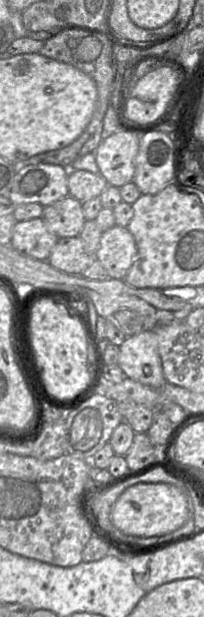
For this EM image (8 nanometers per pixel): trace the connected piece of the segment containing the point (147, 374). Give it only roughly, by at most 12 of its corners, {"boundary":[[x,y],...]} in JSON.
{"boundary":[[154,329],[126,337],[118,365],[154,388],[167,383]]}

